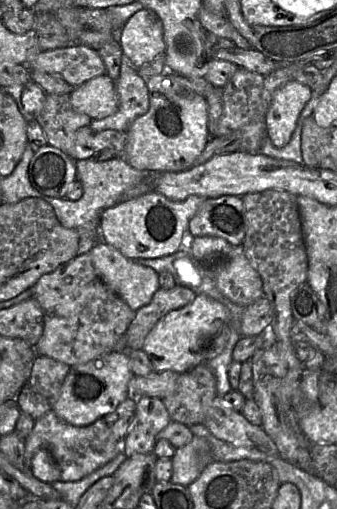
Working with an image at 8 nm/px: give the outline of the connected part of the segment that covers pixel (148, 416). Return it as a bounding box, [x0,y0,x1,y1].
[120,396,171,457]

